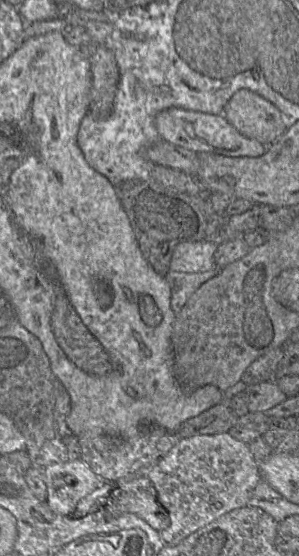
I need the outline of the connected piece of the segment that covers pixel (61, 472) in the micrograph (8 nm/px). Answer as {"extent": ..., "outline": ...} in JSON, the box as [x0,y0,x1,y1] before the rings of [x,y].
{"extent":[44,459,103,516],"outline":[[[82,459],[51,464],[44,469],[44,481],[49,508],[62,516],[72,515],[78,502],[103,482]]]}

